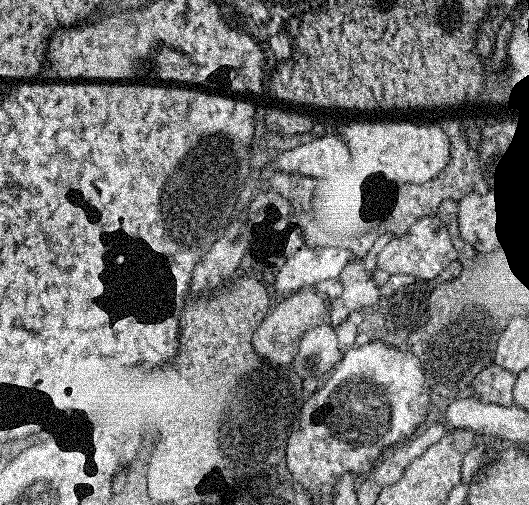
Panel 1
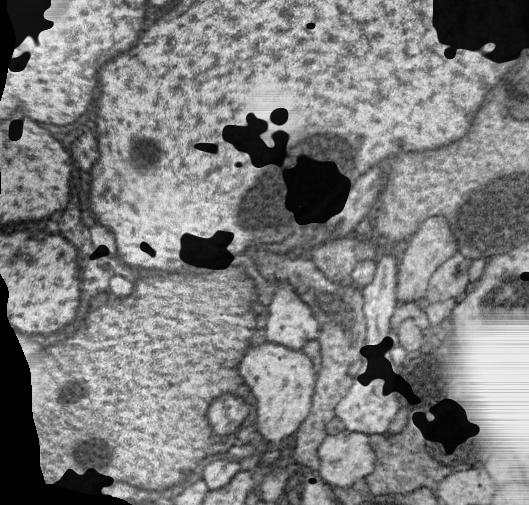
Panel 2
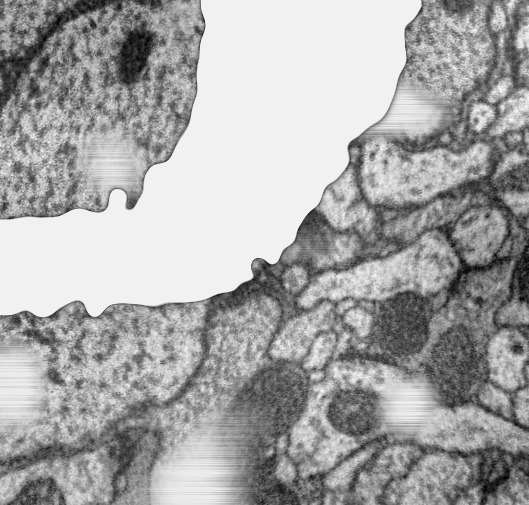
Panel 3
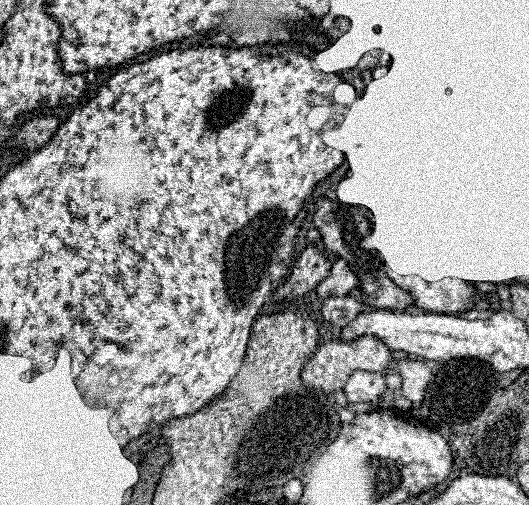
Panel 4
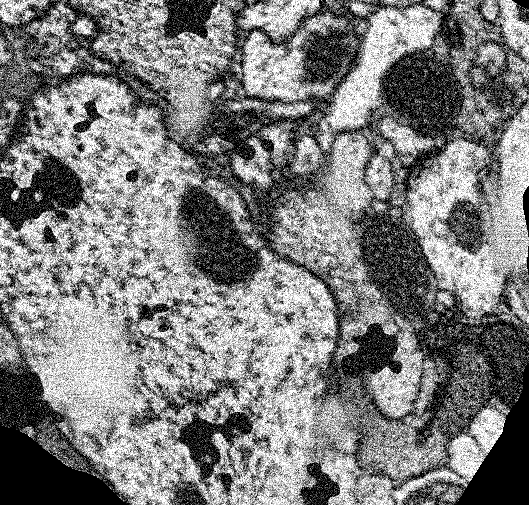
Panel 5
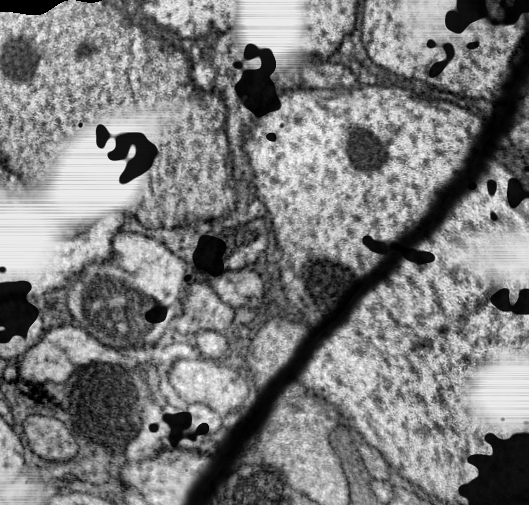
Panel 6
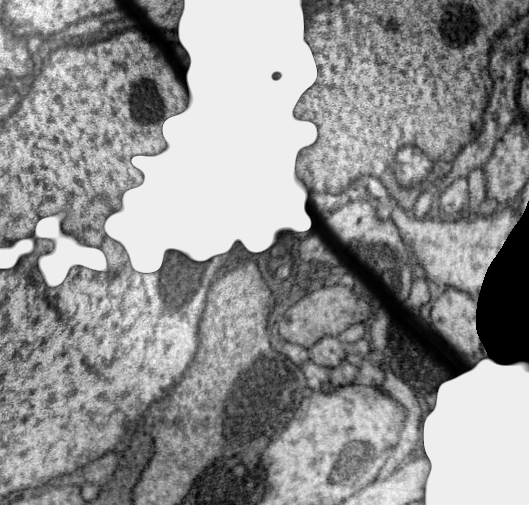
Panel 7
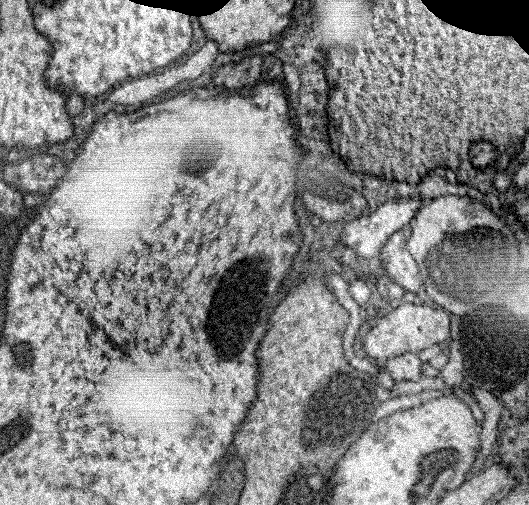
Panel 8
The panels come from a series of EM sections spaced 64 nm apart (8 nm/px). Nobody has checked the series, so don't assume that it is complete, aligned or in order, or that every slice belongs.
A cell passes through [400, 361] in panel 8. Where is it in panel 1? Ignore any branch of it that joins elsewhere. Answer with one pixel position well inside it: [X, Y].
[320, 351]

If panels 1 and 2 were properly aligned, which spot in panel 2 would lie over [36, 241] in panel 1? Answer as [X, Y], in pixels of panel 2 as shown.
[335, 7]

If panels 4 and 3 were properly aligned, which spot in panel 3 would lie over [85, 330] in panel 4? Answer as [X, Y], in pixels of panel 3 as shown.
[39, 335]

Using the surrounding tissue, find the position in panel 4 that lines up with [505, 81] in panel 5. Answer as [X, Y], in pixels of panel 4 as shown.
[506, 446]

